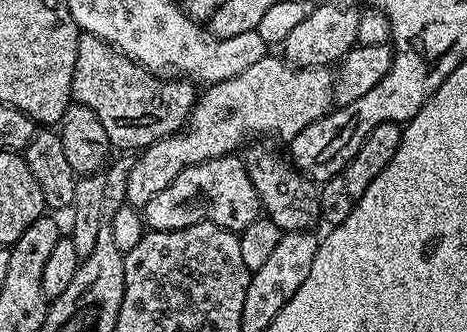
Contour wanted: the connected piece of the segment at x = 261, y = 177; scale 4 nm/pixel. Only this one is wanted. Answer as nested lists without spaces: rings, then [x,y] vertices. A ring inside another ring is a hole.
[[[252,145],[244,150],[243,160],[251,183],[261,200],[264,216],[269,217],[271,223],[275,223],[275,227],[279,227],[282,233],[303,233],[312,230],[313,224],[321,221],[318,186],[294,168],[284,156],[281,158],[275,150],[268,149],[265,145]]]

